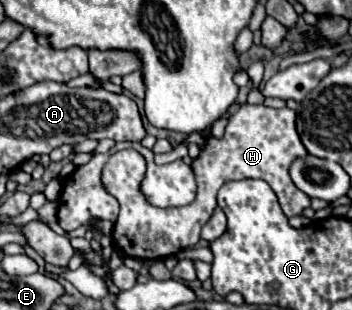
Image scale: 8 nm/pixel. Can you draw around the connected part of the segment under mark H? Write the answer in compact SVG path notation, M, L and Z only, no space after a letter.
M242 104L232 114L224 136L214 138L210 136L200 150L198 158L192 160L192 170L196 174L198 194L192 204L182 208L156 208L150 206L140 194L142 174L146 172L146 160L136 150L122 150L110 156L102 170L104 186L118 198L120 202L120 216L112 230L114 248L124 258L136 260L164 260L168 256L178 254L184 248L194 248L200 240L202 226L210 220L216 208L216 194L222 184L230 180L242 178L260 178L270 184L276 192L278 202L284 214L298 216L304 208L310 206L310 198L298 190L288 174L290 164L296 158L304 158L308 150L304 148L298 132L296 132L296 112L290 108L268 108L264 104L250 106Z

